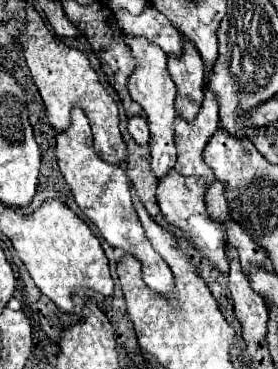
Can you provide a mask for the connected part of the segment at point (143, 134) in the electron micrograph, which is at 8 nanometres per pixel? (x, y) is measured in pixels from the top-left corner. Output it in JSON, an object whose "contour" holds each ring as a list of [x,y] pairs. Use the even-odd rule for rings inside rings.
{"contour":[[[141,115],[141,117],[133,117],[129,119],[129,125],[127,125],[131,137],[139,143],[139,145],[147,145],[149,143],[149,125],[147,125],[147,119]]]}

